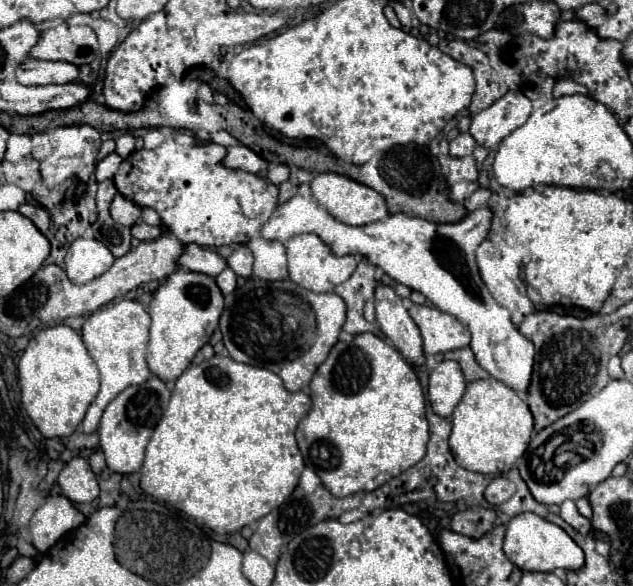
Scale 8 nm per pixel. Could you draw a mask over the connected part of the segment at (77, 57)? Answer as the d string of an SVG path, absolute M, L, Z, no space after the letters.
M61 22L43 30L31 50L33 58L63 60L71 64L91 64L97 54L97 36L89 26L71 26Z

